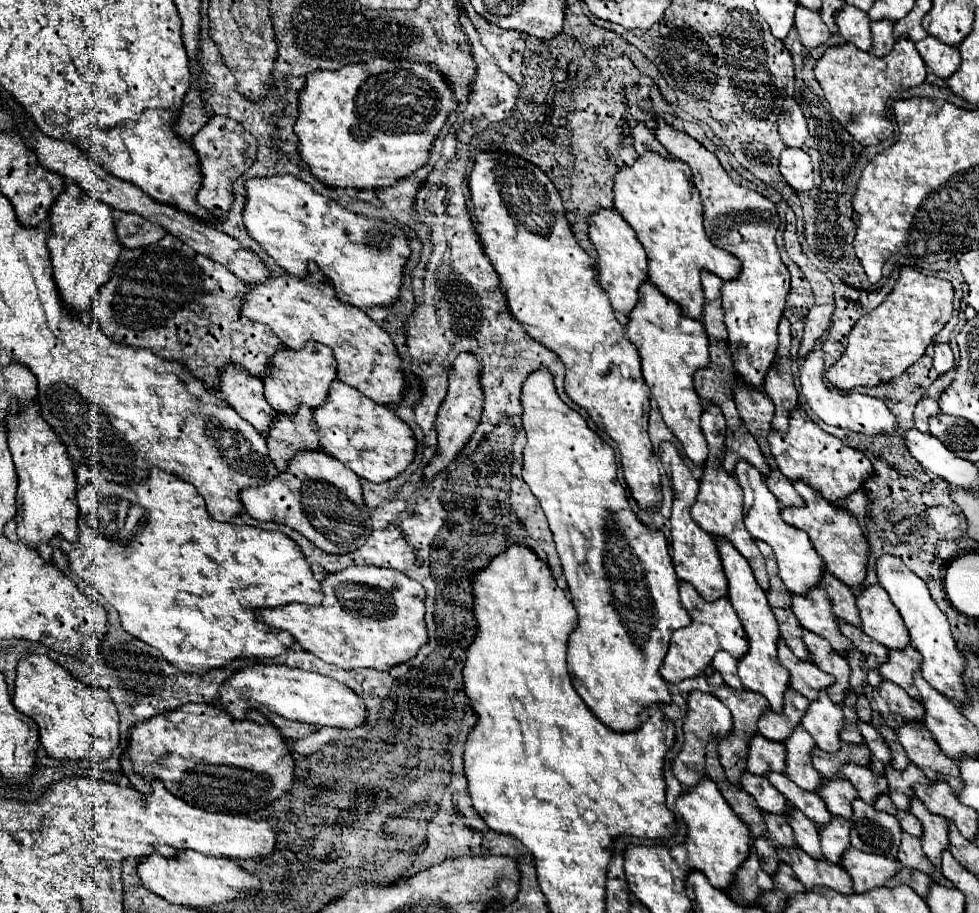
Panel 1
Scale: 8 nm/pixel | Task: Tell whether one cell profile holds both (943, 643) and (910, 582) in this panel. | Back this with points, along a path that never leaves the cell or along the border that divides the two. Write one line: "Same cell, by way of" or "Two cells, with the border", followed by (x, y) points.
Same cell, by way of (927, 613)

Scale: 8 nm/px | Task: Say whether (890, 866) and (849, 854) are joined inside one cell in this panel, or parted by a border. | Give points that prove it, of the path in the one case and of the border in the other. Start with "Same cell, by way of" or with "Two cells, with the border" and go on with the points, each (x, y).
Same cell, by way of (870, 862)

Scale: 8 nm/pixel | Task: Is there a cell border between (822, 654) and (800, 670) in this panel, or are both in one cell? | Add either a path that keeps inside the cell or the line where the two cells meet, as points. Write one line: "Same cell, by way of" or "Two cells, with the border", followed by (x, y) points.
Two cells, with the border (810, 660), (822, 671), (826, 671), (826, 673), (834, 676), (834, 684), (830, 685), (826, 690)

